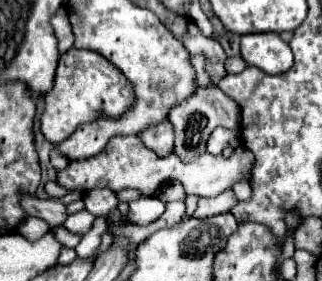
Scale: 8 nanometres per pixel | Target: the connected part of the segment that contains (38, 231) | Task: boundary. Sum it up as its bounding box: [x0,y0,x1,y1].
[18,217,50,239]

